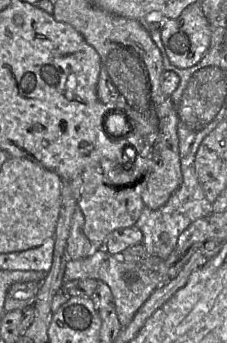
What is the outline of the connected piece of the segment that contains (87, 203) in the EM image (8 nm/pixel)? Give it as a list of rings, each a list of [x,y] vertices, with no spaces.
[[[89,167],[83,171],[77,205],[84,215],[85,235],[93,244],[93,248],[103,248],[108,235],[114,230],[134,227],[145,208],[137,182],[134,186],[121,189],[114,187],[113,183],[102,174],[100,167]]]

